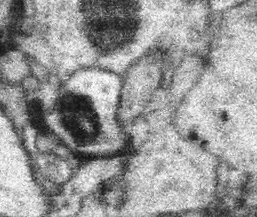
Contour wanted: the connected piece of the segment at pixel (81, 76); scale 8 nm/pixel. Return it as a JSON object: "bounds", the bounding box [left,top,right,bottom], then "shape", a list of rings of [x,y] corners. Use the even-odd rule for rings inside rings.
{"bounds":[43,68,133,159],"shape":[[[99,68],[77,70],[75,74],[69,76],[69,80],[63,78],[54,109],[43,116],[45,132],[50,134],[54,141],[69,147],[75,157],[89,154],[96,159],[123,153],[121,150],[125,146],[131,147],[133,141],[130,134],[123,130],[123,124],[117,116],[121,88],[123,88],[121,76]]]}

